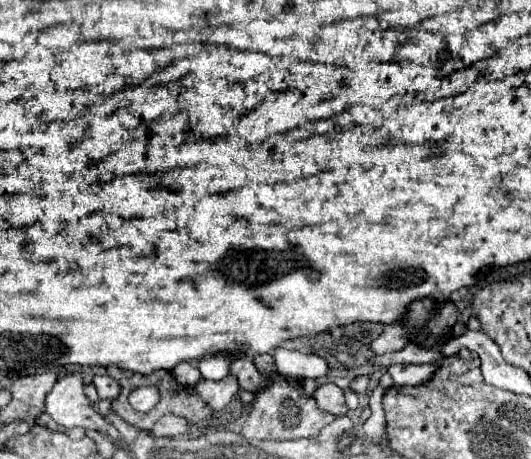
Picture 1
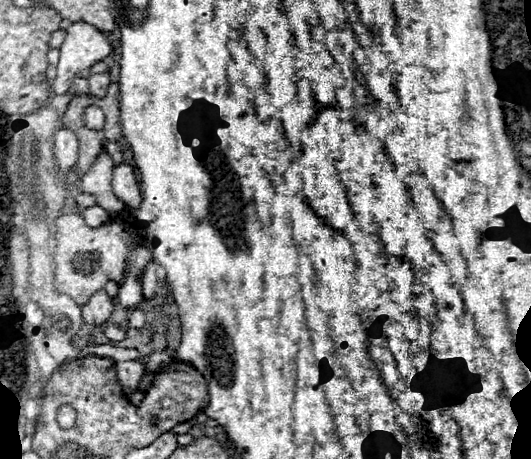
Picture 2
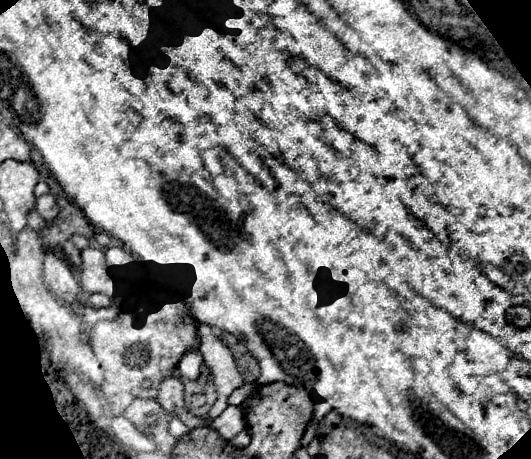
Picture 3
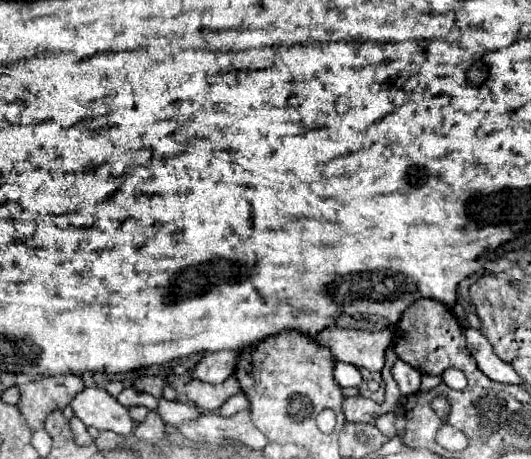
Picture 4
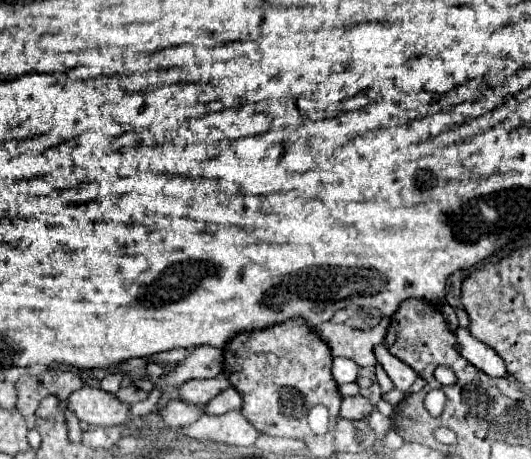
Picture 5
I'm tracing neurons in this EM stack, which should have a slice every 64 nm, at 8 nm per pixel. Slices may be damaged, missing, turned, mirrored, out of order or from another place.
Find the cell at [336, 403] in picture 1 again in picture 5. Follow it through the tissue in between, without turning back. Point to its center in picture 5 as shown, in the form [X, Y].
[358, 408]

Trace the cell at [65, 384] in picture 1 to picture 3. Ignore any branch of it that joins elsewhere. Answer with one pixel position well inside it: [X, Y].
[15, 186]

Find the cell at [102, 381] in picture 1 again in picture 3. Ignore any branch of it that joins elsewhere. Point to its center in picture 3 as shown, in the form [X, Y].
[46, 206]

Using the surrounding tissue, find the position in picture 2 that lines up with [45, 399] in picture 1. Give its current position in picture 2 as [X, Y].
[86, 17]

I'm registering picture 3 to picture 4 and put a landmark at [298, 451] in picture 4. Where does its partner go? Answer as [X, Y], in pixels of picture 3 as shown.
[103, 378]

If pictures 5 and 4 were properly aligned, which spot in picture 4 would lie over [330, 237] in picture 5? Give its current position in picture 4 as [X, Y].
[338, 240]

